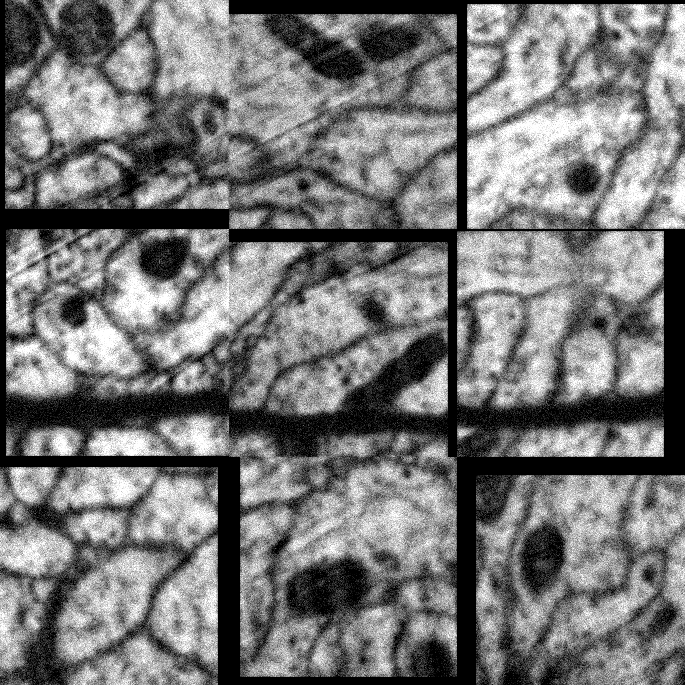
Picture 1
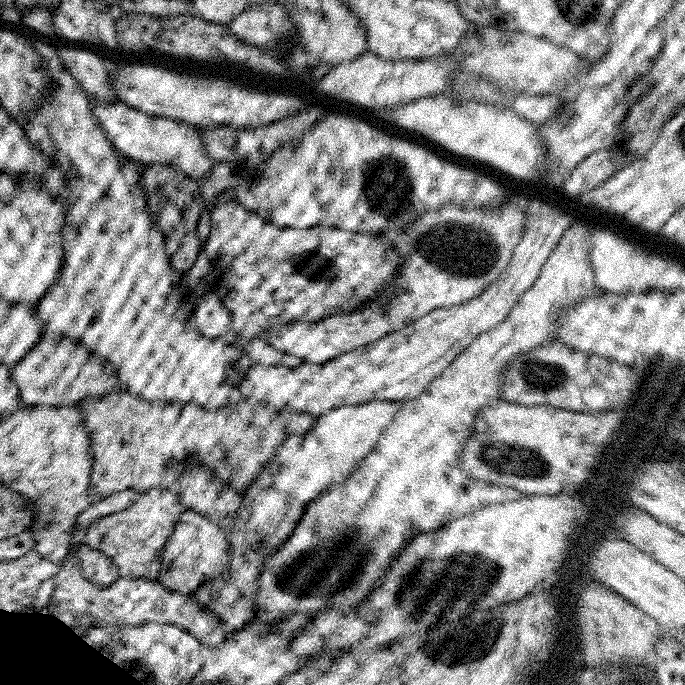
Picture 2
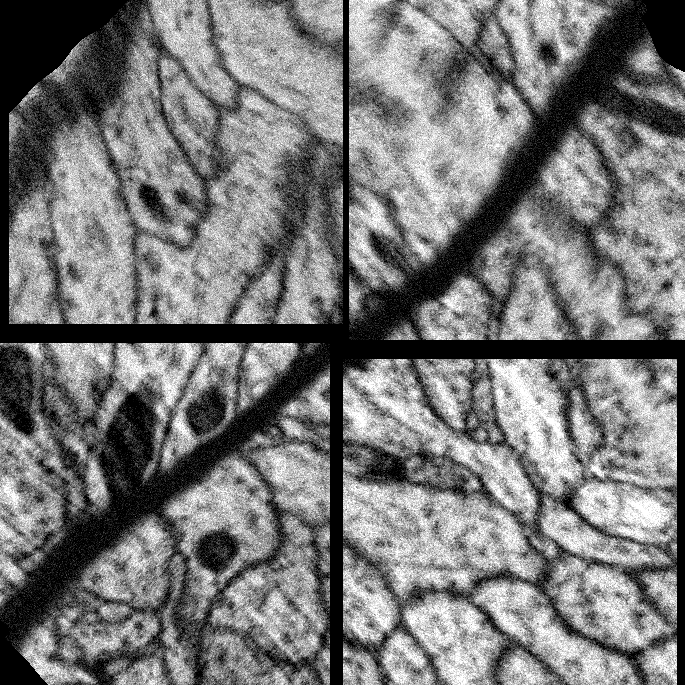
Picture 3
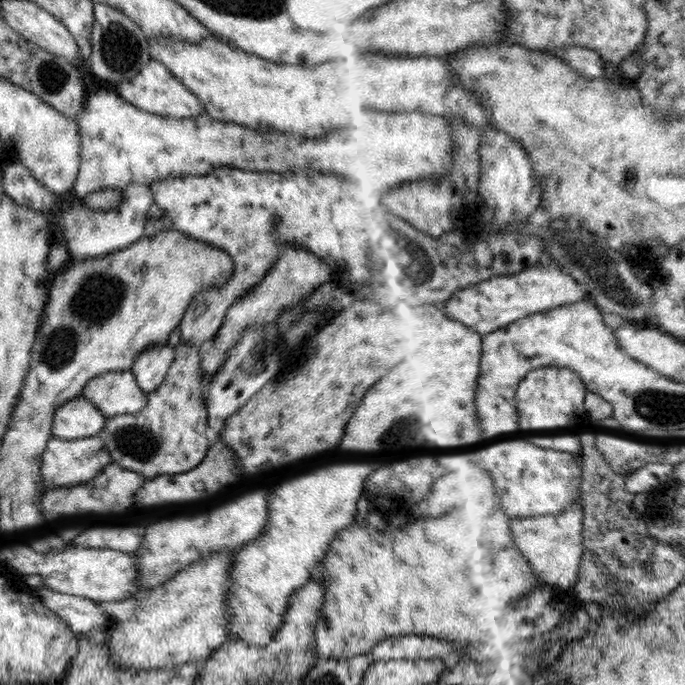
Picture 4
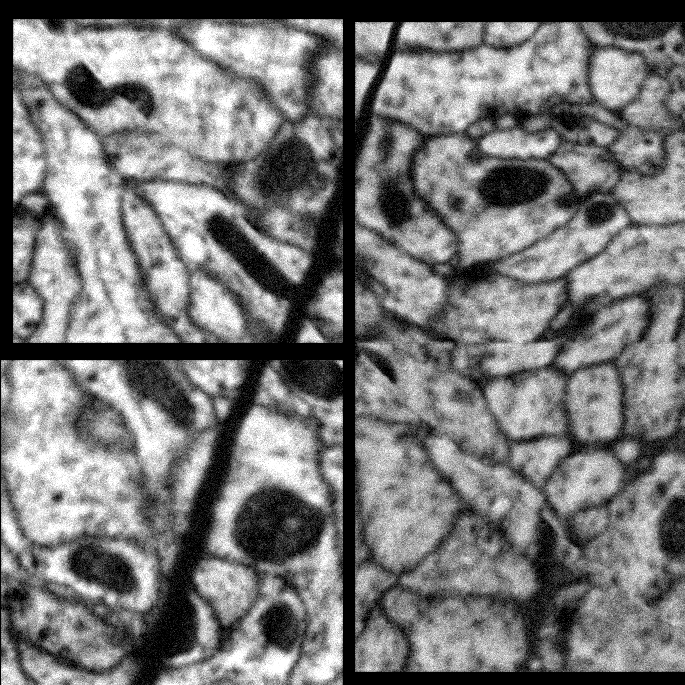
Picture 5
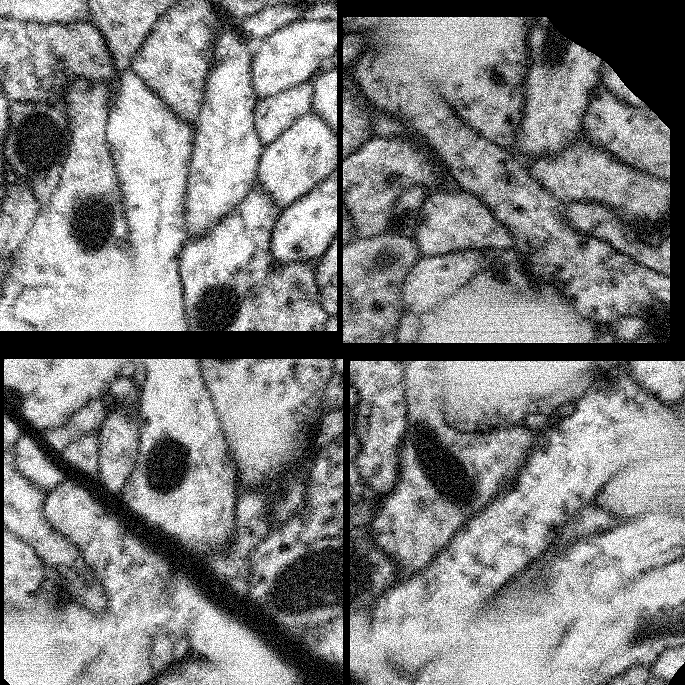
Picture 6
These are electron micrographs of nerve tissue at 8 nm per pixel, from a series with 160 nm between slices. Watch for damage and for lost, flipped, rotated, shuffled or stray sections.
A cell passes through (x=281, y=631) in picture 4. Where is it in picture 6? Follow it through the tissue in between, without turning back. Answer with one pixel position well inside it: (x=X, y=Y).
(x=28, y=61)

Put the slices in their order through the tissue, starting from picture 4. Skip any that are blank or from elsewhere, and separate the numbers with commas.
4, 6, 5, 1, 3, 2

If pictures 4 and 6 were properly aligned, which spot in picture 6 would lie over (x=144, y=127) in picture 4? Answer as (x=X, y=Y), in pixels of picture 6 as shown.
(x=607, y=460)

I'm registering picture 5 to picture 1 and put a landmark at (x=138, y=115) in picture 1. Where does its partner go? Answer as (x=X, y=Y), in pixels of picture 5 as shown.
(x=512, y=79)

